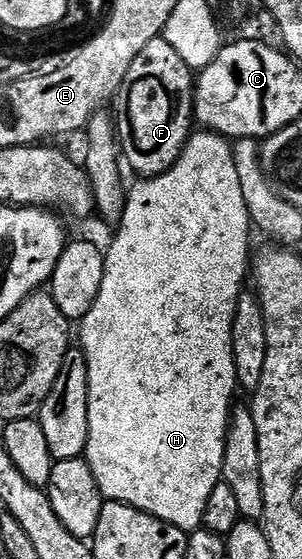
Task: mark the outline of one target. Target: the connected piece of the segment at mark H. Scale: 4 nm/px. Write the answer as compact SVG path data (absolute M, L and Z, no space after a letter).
M195 130L172 169L168 169L163 175L157 175L155 179L139 178L127 190L122 219L117 222L116 230L118 232L115 233L110 248L106 247L104 251L106 263L99 295L92 309L80 320L80 348L86 358L88 381L88 439L84 458L92 469L92 477L96 477L96 485L103 500L126 503L129 507L155 515L160 521L176 525L181 531L189 533L203 526L205 507L213 489L222 478L224 445L230 433L232 408L235 406L234 394L239 394L240 391L236 377L236 361L232 357L232 325L238 299L244 290L242 282L245 279L247 282L248 264L252 259L252 224L248 205L244 205L244 193L240 189L240 177L236 173L231 140L215 131Z

